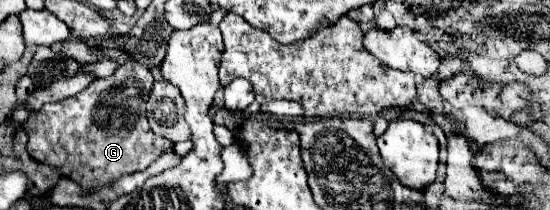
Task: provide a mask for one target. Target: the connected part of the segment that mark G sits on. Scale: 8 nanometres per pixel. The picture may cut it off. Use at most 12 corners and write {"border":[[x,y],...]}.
{"border":[[136,62],[22,124],[28,154],[94,190],[172,142],[134,120]]}

